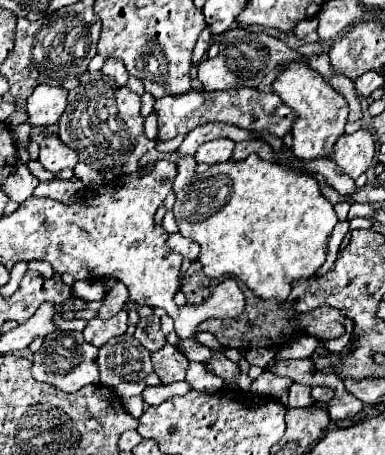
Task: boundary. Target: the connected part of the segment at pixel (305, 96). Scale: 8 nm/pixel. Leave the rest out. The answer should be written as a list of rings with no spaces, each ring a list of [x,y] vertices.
[[[289,62],[287,68],[279,74],[279,80],[275,80],[275,88],[289,108],[297,112],[297,120],[293,124],[293,154],[299,160],[315,160],[315,158],[331,158],[335,140],[345,134],[347,124],[347,102],[345,98],[335,92],[319,72],[311,70],[303,62]]]

